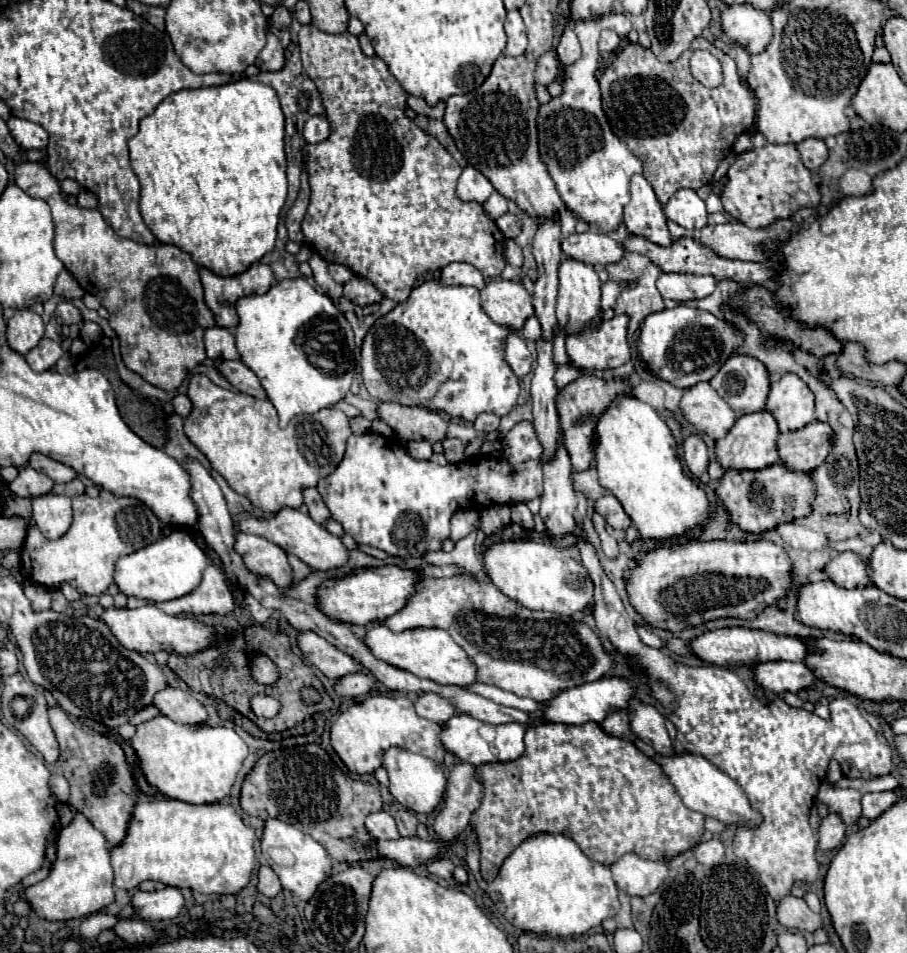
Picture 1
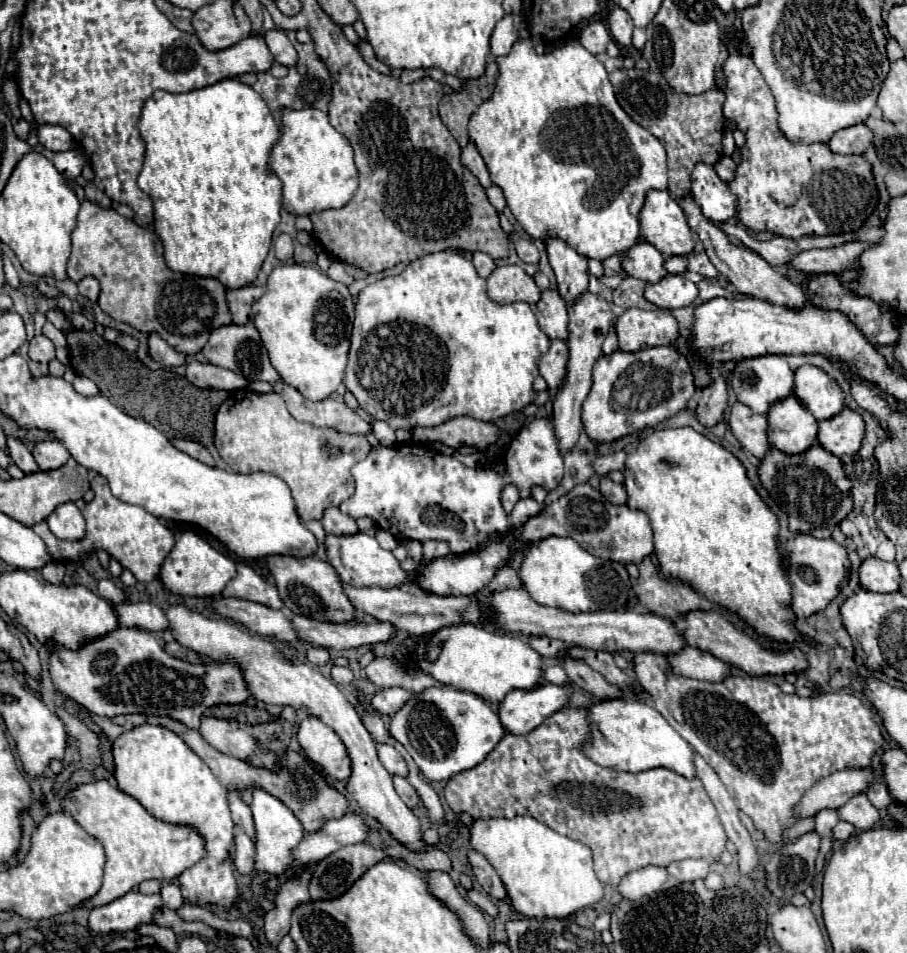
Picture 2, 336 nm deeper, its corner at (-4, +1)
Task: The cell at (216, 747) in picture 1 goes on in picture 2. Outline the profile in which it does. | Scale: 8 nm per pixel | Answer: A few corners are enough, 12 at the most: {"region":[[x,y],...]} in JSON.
{"region":[[159,725],[113,741],[117,787],[155,819],[193,827],[207,855],[183,899],[231,907],[227,789]]}

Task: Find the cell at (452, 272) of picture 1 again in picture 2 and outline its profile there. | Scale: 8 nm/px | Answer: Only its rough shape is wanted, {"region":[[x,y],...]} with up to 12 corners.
{"region":[[473,253],[473,265],[481,277],[497,267],[487,253]]}

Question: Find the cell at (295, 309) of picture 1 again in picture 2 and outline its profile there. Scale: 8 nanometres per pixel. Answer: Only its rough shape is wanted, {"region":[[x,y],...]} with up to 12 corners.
{"region":[[279,265],[253,303],[271,365],[311,401],[343,383],[353,297]]}

